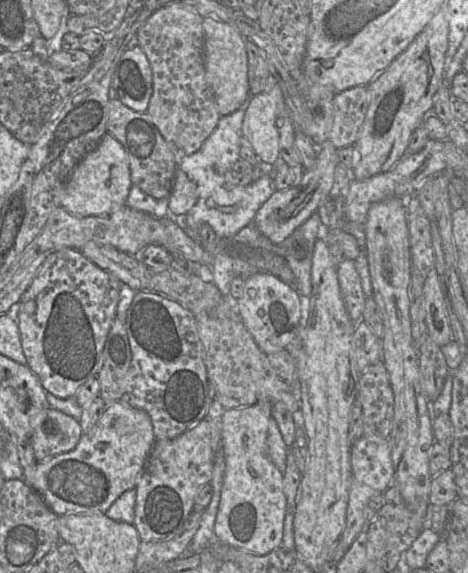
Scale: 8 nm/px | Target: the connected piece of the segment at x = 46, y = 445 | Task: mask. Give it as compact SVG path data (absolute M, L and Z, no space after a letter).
M44 409L34 417L30 435L37 463L46 463L56 455L73 450L81 435L79 421L57 409Z

